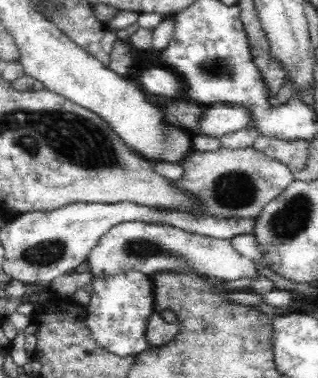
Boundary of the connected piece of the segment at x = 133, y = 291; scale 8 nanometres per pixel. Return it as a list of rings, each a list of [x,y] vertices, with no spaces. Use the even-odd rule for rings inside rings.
[[[122,271],[103,279],[95,278],[91,281],[93,291],[90,294],[90,302],[85,307],[88,312],[85,314],[85,322],[94,340],[100,347],[120,357],[144,353],[150,348],[144,339],[144,328],[148,322],[148,316],[154,312],[154,293],[152,292],[152,281],[150,276],[140,271]]]

